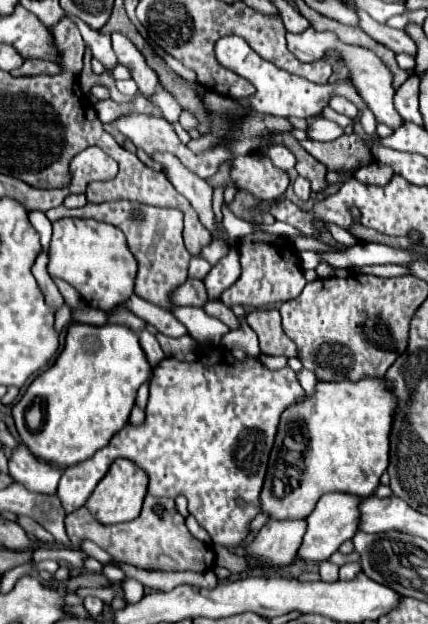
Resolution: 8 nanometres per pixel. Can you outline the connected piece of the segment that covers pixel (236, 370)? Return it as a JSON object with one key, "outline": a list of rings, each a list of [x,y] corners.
{"outline":[[[214,348],[210,358],[206,354],[192,364],[180,362],[176,358],[164,358],[154,366],[154,378],[150,382],[150,398],[146,406],[146,422],[142,426],[124,426],[92,458],[78,462],[78,466],[68,466],[60,478],[58,498],[66,514],[72,514],[86,504],[96,484],[102,480],[116,458],[130,458],[148,472],[148,494],[170,498],[184,494],[188,498],[190,514],[194,514],[198,524],[210,534],[212,544],[238,548],[250,534],[250,522],[262,512],[260,490],[264,486],[268,456],[274,444],[280,414],[292,404],[292,400],[302,396],[304,390],[296,380],[296,372],[290,368],[270,372],[258,358],[246,358],[240,362],[232,358],[232,354],[224,348],[222,352]]]}

